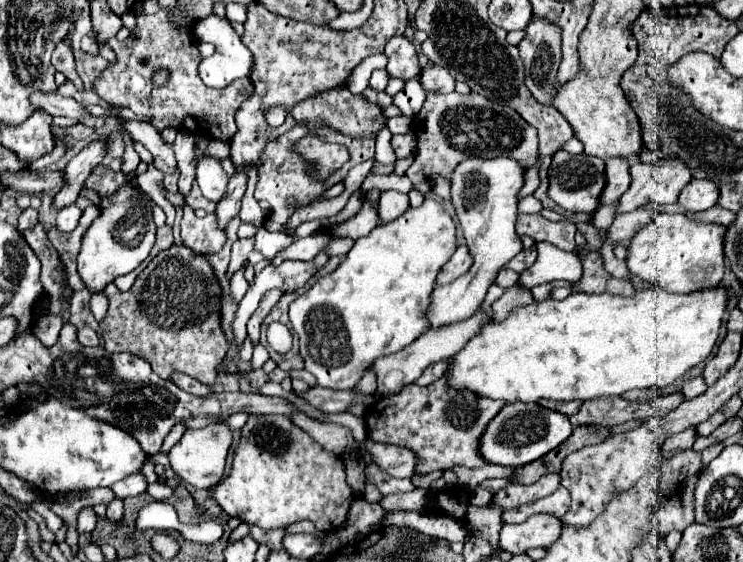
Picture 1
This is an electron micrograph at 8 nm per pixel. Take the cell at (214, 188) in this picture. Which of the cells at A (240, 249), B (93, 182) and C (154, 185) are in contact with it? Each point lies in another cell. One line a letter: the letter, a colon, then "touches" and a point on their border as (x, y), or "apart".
A: apart
B: apart
C: apart

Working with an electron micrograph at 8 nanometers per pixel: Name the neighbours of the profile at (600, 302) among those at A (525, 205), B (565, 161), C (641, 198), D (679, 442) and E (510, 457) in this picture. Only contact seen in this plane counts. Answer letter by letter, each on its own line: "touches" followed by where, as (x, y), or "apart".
A: apart
B: apart
C: apart
D: apart
E: touches (522, 401)

